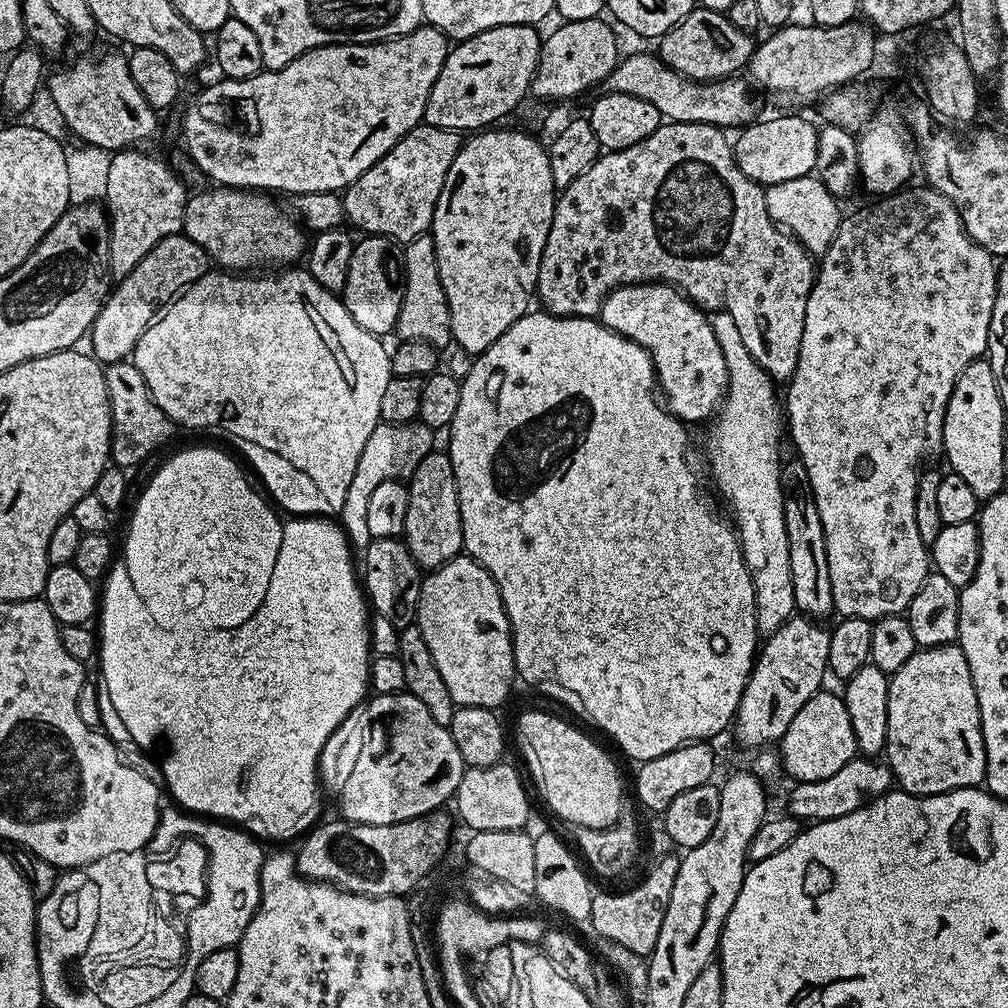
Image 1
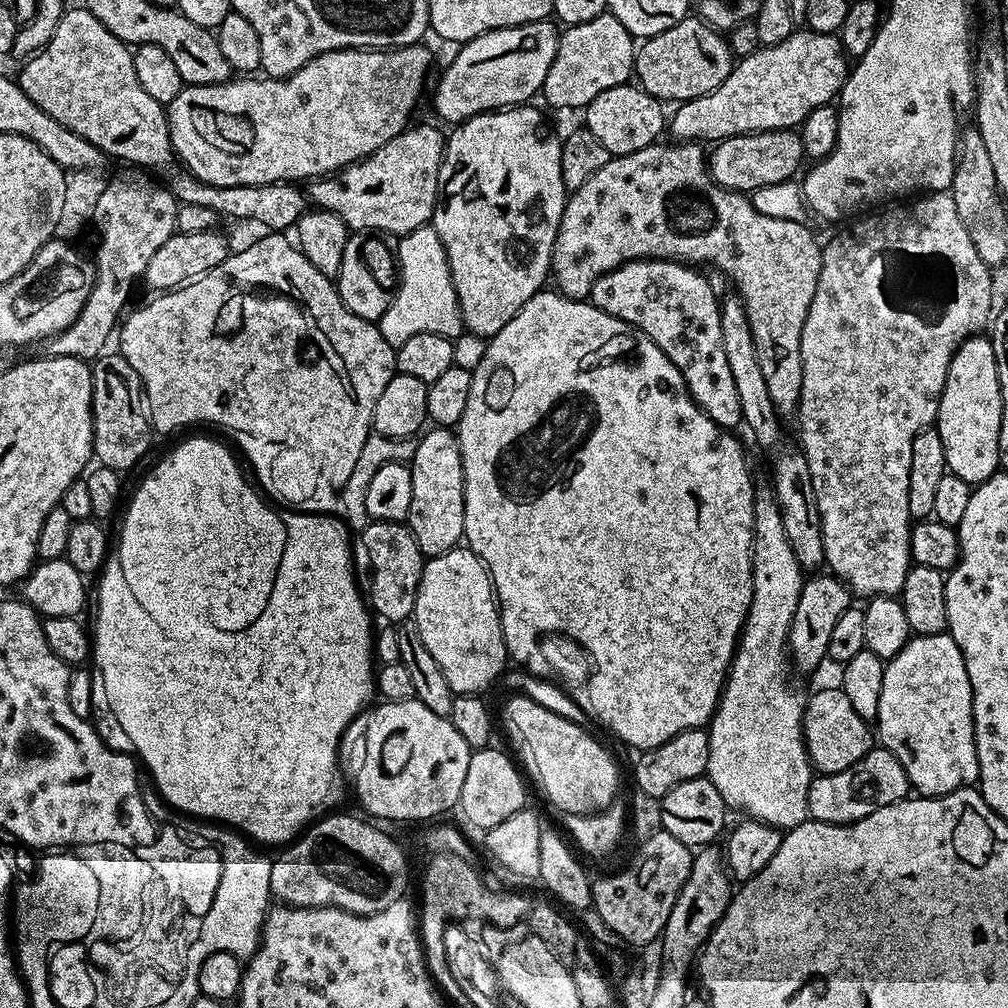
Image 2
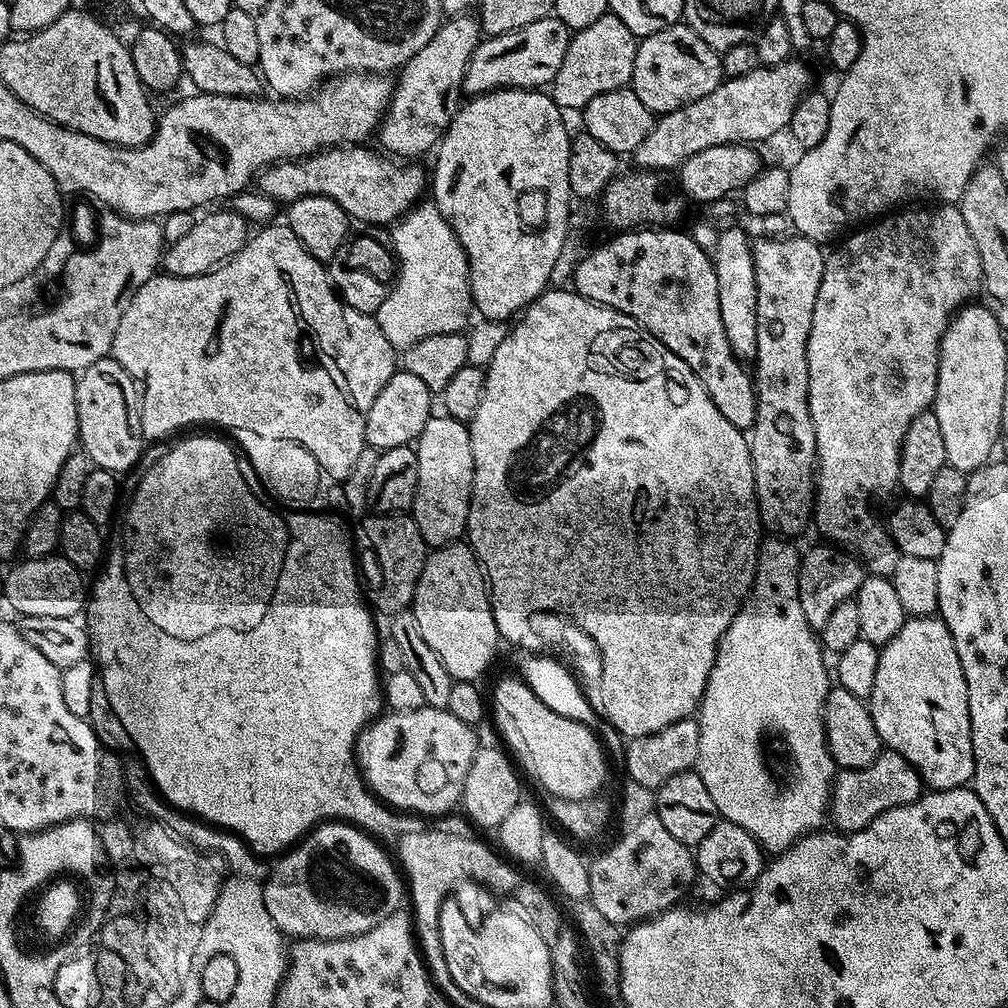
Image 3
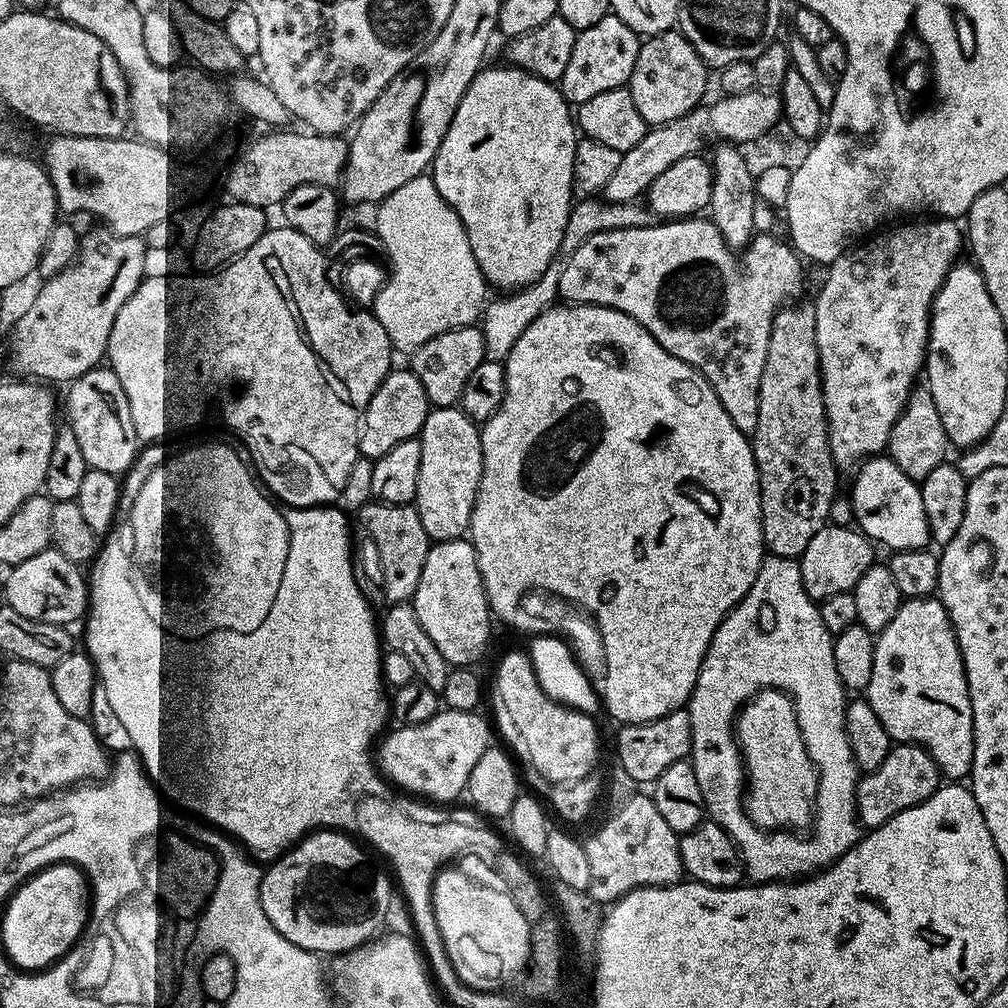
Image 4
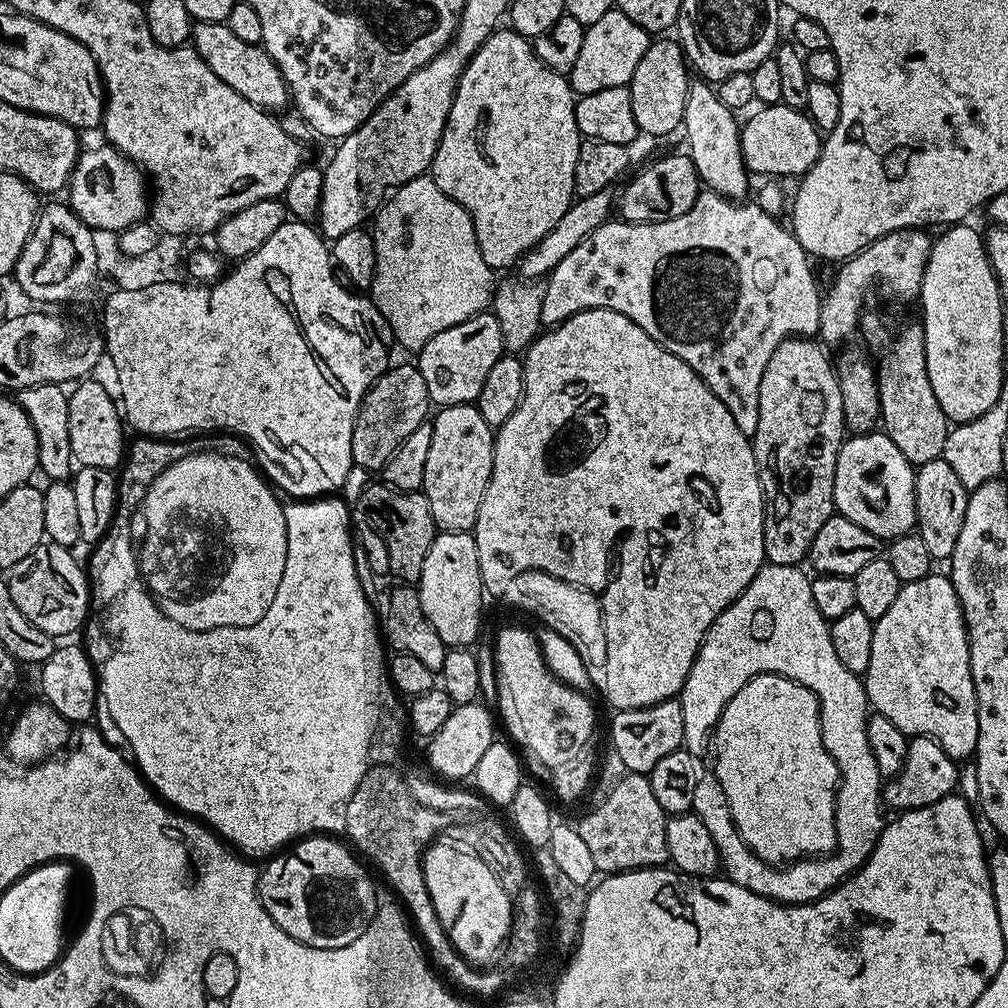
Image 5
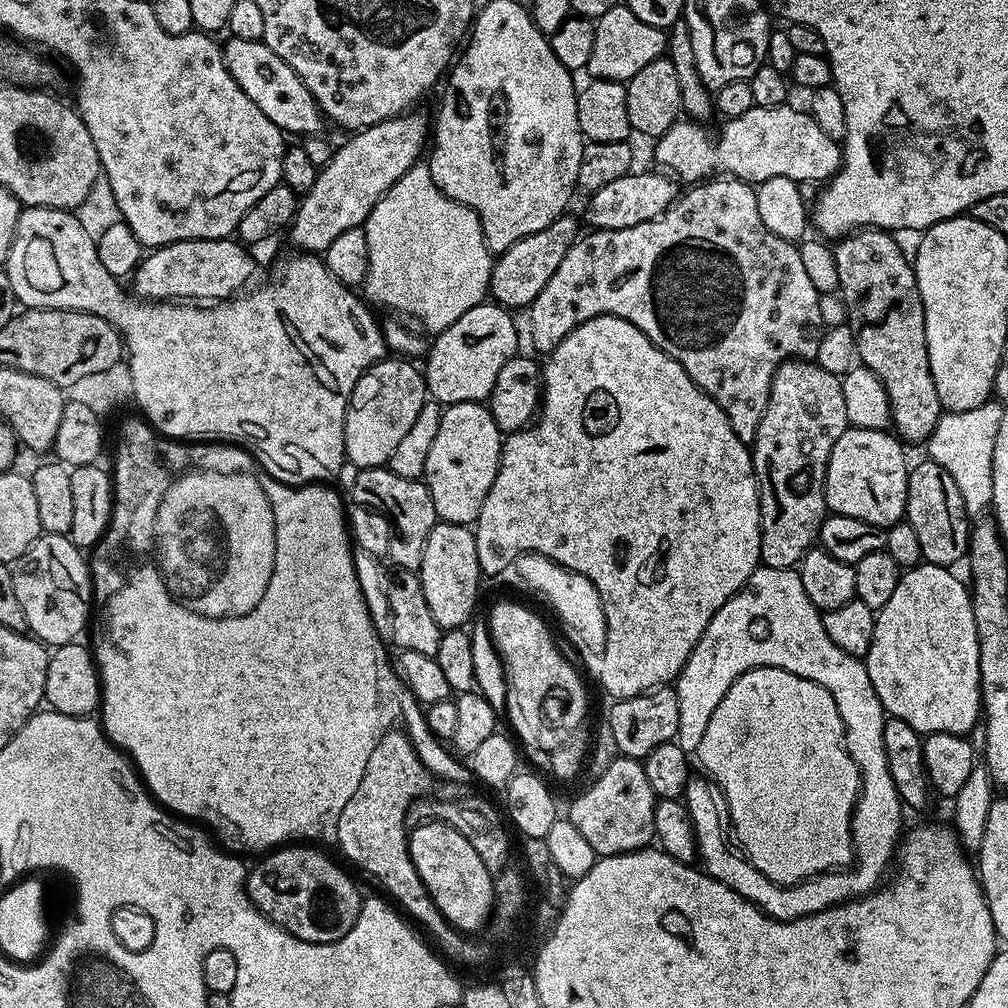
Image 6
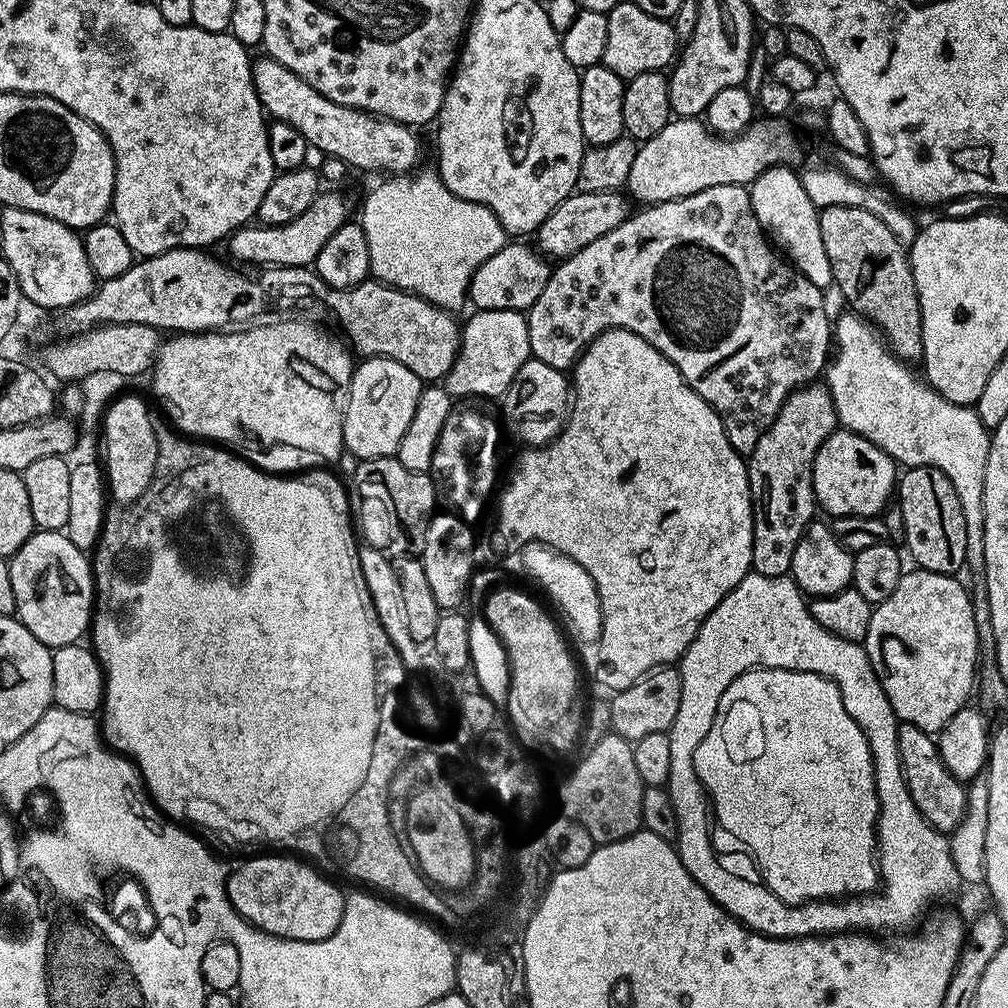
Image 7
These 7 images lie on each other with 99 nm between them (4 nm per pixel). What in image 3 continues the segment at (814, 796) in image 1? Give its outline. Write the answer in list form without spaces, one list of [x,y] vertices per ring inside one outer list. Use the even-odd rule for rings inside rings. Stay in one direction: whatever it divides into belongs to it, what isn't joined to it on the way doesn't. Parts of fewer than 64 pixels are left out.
[[[881,751],[880,757],[865,768],[845,768],[837,771],[832,781],[832,794],[828,797],[828,816],[837,832],[857,832],[874,822],[878,814],[906,806],[924,795],[926,785],[918,770],[897,752]]]

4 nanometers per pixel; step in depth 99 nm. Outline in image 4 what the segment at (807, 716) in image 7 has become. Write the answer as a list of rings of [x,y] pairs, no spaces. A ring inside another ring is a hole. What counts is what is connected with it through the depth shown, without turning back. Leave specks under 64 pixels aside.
[[[766,688],[757,692],[740,709],[734,725],[734,735],[740,745],[740,755],[746,773],[746,807],[755,824],[765,830],[804,830],[813,823],[818,773],[808,756],[802,730],[798,726],[796,708],[792,697],[778,688]]]

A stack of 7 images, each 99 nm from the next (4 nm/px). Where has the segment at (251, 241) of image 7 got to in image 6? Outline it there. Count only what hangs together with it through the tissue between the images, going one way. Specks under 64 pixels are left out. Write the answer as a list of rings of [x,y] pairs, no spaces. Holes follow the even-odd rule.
[[[409,110],[403,116],[395,116],[389,120],[378,122],[369,128],[359,129],[344,145],[337,147],[333,151],[330,162],[324,168],[319,169],[316,174],[314,186],[310,186],[308,192],[299,197],[296,217],[290,225],[292,240],[297,244],[299,251],[304,254],[322,254],[338,238],[338,234],[346,234],[346,230],[354,230],[361,227],[368,219],[372,208],[381,200],[421,159],[420,151],[425,151],[430,140],[430,120],[423,116],[420,110]]]

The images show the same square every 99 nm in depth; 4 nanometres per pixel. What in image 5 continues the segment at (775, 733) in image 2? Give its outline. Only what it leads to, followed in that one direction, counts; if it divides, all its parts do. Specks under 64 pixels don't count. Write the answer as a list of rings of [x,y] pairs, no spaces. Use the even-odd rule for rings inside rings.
[[[770,563],[758,570],[750,586],[710,626],[678,697],[686,726],[684,747],[699,757],[713,743],[722,710],[726,710],[730,698],[750,678],[767,672],[785,676],[806,686],[818,698],[822,742],[840,771],[840,787],[836,789],[836,847],[831,854],[810,856],[795,861],[793,866],[775,868],[758,858],[740,836],[728,798],[718,782],[701,782],[698,790],[694,790],[692,811],[702,818],[714,838],[714,846],[718,846],[723,875],[779,904],[809,904],[849,880],[870,858],[886,823],[882,777],[874,750],[870,750],[870,738],[866,738],[870,705],[864,681],[838,662],[834,642],[830,642],[829,621],[814,606],[812,580],[804,570],[794,564]]]

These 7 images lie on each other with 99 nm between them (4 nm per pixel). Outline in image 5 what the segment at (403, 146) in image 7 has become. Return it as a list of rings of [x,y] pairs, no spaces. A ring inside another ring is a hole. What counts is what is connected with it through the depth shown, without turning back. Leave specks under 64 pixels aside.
[[[227,22],[193,23],[190,44],[202,62],[206,62],[206,66],[210,66],[210,70],[214,70],[214,74],[218,74],[218,78],[230,86],[230,90],[238,90],[238,94],[242,94],[242,98],[254,106],[265,110],[284,110],[289,107],[288,87],[268,51],[260,44],[242,42],[242,38],[235,36]]]

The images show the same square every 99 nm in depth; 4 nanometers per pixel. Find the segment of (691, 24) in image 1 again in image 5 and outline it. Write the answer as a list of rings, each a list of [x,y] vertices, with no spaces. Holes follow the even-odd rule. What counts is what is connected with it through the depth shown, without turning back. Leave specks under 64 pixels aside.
[[[656,38],[649,43],[634,78],[626,85],[630,90],[630,102],[634,105],[634,122],[638,122],[641,133],[648,136],[668,136],[684,122],[684,111],[690,83],[690,65],[683,48],[675,39]]]

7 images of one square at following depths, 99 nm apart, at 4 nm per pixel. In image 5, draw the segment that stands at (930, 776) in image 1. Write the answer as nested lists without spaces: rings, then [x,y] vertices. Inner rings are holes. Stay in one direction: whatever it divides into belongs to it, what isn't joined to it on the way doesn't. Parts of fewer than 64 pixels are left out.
[[[936,575],[901,584],[890,610],[874,622],[870,666],[862,679],[868,703],[879,715],[890,718],[909,738],[934,738],[952,760],[964,762],[978,742],[968,631],[951,579]]]

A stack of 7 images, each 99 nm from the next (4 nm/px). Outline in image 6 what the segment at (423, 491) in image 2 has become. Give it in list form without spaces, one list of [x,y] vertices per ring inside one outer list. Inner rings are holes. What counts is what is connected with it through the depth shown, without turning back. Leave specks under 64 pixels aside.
[[[458,402],[443,409],[442,423],[438,426],[438,434],[434,437],[433,444],[430,445],[430,454],[426,458],[426,470],[422,477],[425,486],[430,490],[430,498],[434,498],[436,515],[443,523],[475,525],[482,510],[482,502],[486,502],[486,494],[498,474],[501,447],[500,427],[496,425],[492,413],[483,403]]]

